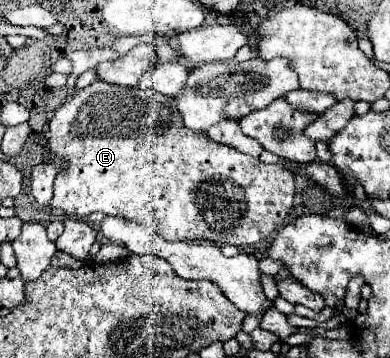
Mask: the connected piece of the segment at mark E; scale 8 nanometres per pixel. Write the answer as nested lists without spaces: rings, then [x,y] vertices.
[[[93,82],[91,86],[87,86],[85,90],[79,90],[77,96],[59,106],[57,112],[53,114],[53,118],[49,120],[47,126],[47,136],[49,136],[49,146],[51,152],[55,152],[55,156],[59,156],[61,160],[67,162],[67,172],[65,176],[57,176],[55,178],[55,194],[53,194],[53,206],[57,210],[63,210],[65,214],[73,216],[87,216],[91,212],[103,212],[103,214],[111,214],[111,216],[123,216],[127,220],[135,220],[147,226],[153,226],[165,240],[171,242],[179,242],[179,240],[211,240],[217,244],[233,244],[237,248],[247,248],[253,244],[263,242],[265,238],[269,238],[287,218],[287,214],[293,208],[293,198],[295,198],[295,174],[283,166],[277,164],[263,164],[261,160],[241,154],[239,150],[221,144],[221,142],[213,142],[207,140],[207,136],[203,132],[195,132],[189,130],[179,112],[177,112],[177,104],[169,98],[163,96],[159,92],[153,90],[141,90],[141,88],[123,88],[123,86],[115,86],[115,84],[105,84],[105,82]]]

